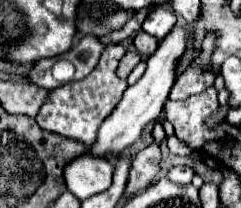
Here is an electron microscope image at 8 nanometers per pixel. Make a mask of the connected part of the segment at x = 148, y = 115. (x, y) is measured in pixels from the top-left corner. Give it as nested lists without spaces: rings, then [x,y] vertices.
[[[177,23],[163,41],[159,41],[157,51],[147,59],[147,71],[143,73],[143,77],[135,83],[129,85],[119,101],[119,105],[113,109],[113,113],[101,123],[99,131],[97,131],[97,139],[91,145],[89,155],[93,157],[103,157],[103,155],[111,155],[111,153],[121,153],[123,149],[127,149],[129,145],[133,145],[139,137],[141,131],[147,123],[151,123],[153,119],[157,119],[163,111],[163,105],[171,93],[171,87],[177,79],[177,63],[179,57],[183,57],[185,49],[187,49],[187,39],[189,39],[189,31]]]

